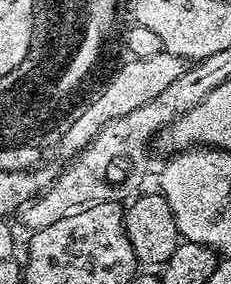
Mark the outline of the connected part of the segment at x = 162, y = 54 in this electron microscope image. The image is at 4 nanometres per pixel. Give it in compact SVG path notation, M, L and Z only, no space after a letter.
M163 49L154 53L154 57L135 59L132 64L124 68L124 71L121 71L120 75L117 75L108 91L105 91L105 94L97 99L88 111L85 111L83 118L75 122L67 130L66 135L61 137L58 144L59 150L64 150L65 156L68 157L78 154L83 147L90 145L90 141L94 141L94 137L98 137L100 130L106 125L110 125L110 121L114 121L118 117L126 117L126 113L134 113L134 109L142 109L142 105L146 105L146 101L154 101L154 97L158 97L158 93L166 93L168 86L172 82L178 81L178 77L182 77L185 69L185 59Z

